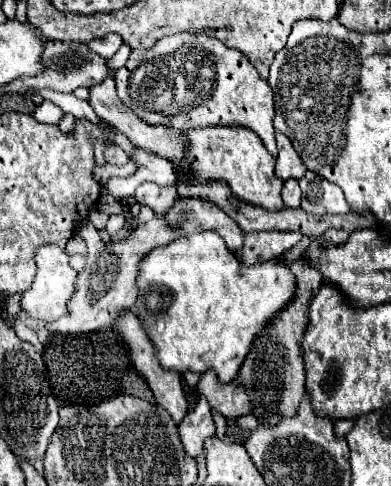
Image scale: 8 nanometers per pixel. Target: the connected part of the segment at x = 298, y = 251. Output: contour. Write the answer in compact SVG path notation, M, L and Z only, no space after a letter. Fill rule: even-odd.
M303 236L301 241L297 243L290 251L288 251L284 256L282 256L282 259L286 260L286 264L288 264L288 267L294 260L297 260L298 258L302 257L308 248L310 244L310 238L308 236Z

